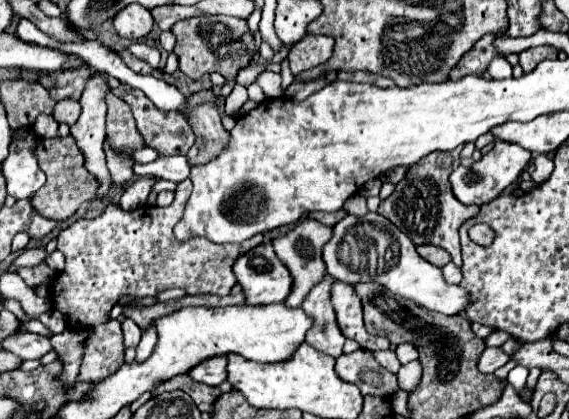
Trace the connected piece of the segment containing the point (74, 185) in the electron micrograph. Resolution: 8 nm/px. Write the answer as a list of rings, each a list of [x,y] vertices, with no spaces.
[[[67,136],[67,138],[53,138],[53,140],[35,140],[35,158],[41,166],[41,170],[47,174],[47,182],[31,196],[31,204],[39,214],[43,214],[49,220],[65,220],[75,210],[91,200],[97,194],[99,180],[85,168],[85,158],[81,150],[77,148],[77,142]]]

